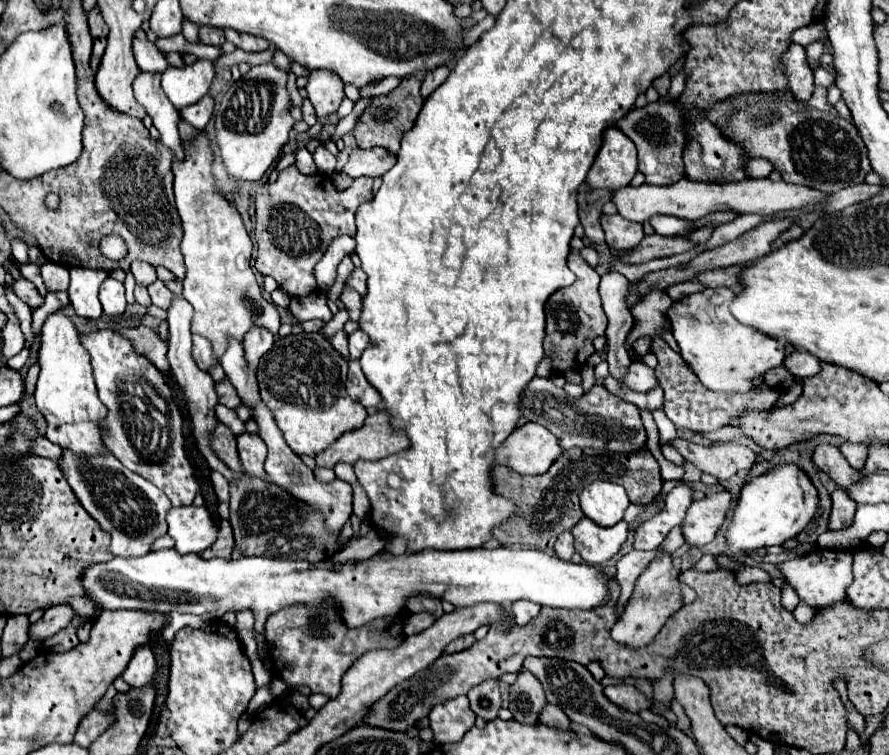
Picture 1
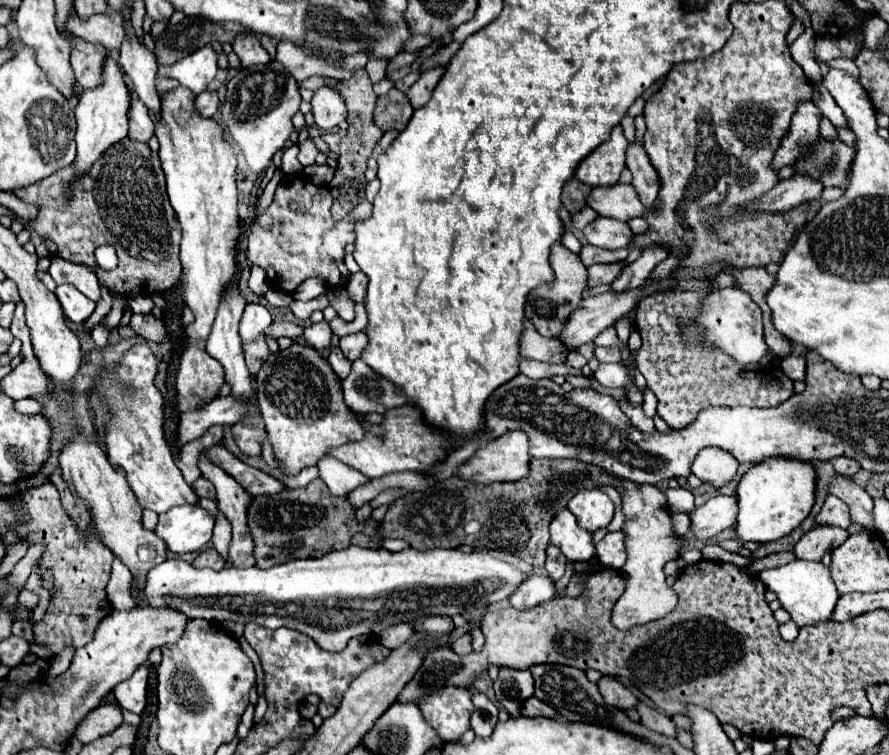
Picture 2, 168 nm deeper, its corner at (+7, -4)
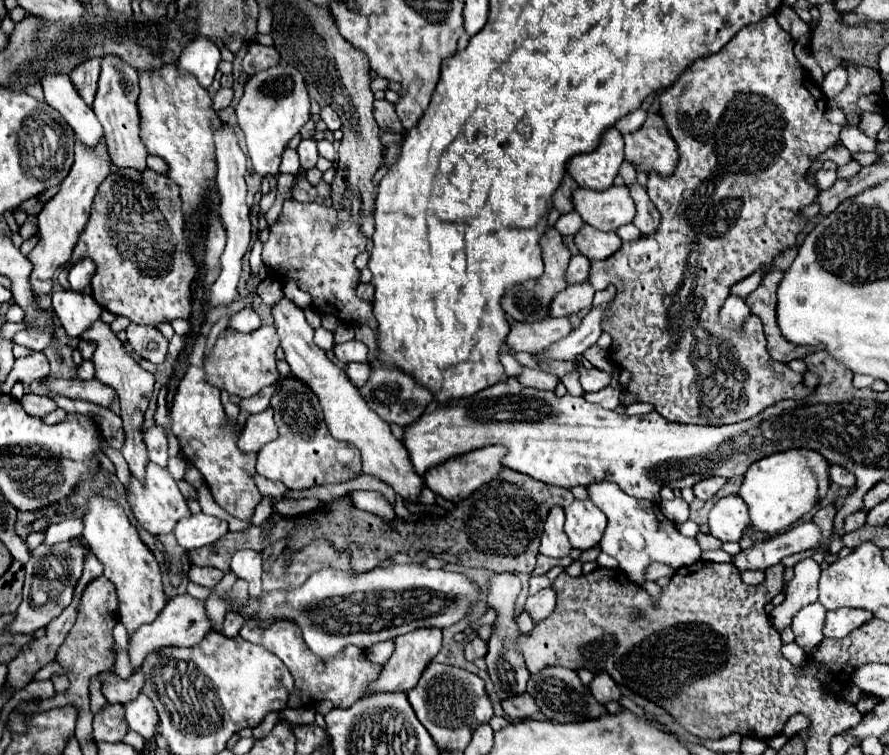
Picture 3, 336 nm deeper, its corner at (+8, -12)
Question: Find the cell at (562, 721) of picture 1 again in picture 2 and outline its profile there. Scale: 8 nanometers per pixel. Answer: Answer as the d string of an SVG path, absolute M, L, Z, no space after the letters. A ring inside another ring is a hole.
M529 697L521 705L521 715L525 715L525 717L553 717L555 711L549 705L545 705L543 701L539 701L537 697Z

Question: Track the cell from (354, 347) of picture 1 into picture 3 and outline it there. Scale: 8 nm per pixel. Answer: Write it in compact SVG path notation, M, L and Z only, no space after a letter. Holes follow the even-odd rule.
M356 339L334 345L334 353L340 363L368 363L368 347Z

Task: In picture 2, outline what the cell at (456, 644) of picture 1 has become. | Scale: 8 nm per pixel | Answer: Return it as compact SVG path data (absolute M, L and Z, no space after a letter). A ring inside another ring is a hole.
M465 633L465 635L461 635L459 639L455 639L455 643L451 645L451 649L457 653L457 655L469 655L473 649L471 649L471 641L473 641L473 637L469 635L469 633Z

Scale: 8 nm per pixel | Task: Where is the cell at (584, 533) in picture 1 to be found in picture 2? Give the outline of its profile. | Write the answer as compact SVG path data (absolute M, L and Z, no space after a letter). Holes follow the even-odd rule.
M569 509L557 511L549 525L551 545L559 547L569 561L591 561L595 557L595 547L591 533L581 529Z

